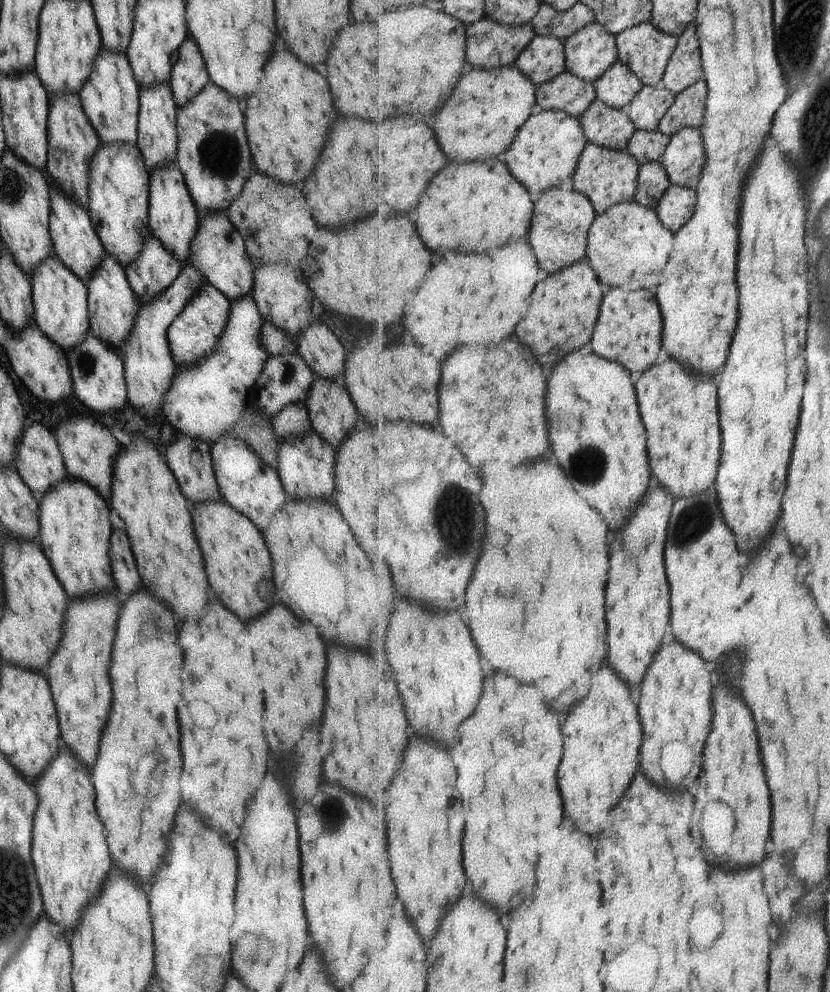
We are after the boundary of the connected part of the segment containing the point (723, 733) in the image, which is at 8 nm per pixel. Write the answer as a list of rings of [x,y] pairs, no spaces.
[[[719,684],[715,696],[713,732],[709,735],[705,746],[705,772],[699,776],[699,790],[695,794],[697,808],[707,806],[709,802],[715,800],[725,802],[735,810],[737,830],[735,830],[733,846],[725,856],[705,856],[705,860],[711,866],[725,866],[725,868],[743,868],[743,866],[761,864],[765,858],[765,844],[769,842],[769,834],[771,834],[773,804],[765,778],[753,714],[747,708],[745,700],[725,684]]]

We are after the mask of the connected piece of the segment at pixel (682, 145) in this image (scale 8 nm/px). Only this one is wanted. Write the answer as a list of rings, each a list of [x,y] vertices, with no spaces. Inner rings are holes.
[[[695,127],[681,129],[673,135],[662,158],[672,184],[686,189],[699,186],[707,161],[702,130]]]

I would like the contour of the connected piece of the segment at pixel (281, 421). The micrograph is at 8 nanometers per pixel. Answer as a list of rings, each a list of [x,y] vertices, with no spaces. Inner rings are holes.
[[[301,401],[284,406],[270,418],[270,423],[279,442],[311,431],[307,409]]]

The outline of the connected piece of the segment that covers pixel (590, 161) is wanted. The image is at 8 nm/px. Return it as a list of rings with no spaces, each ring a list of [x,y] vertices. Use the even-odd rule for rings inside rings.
[[[588,143],[588,146],[581,153],[580,162],[569,186],[579,193],[585,193],[592,200],[596,212],[602,215],[613,205],[635,200],[640,165],[638,160],[628,151],[618,151]]]

